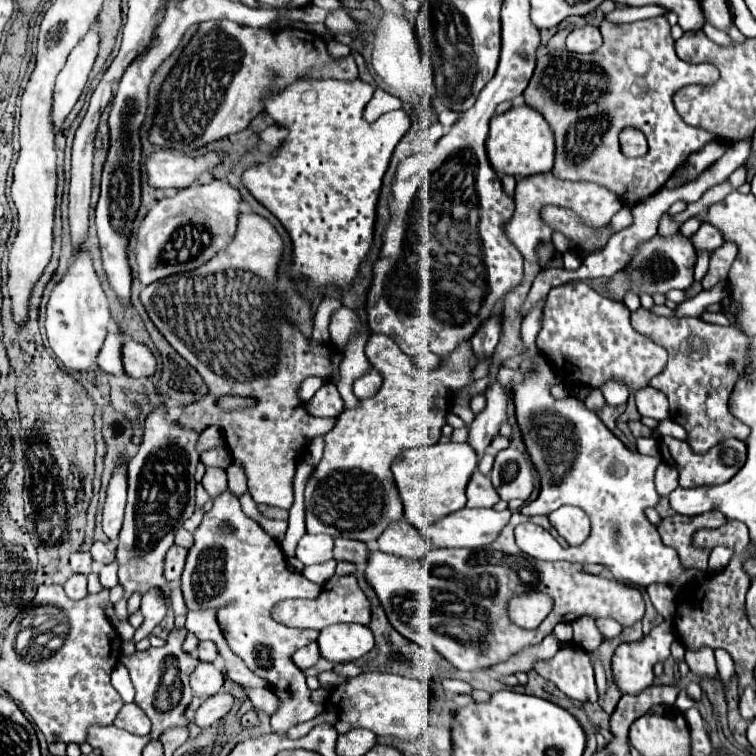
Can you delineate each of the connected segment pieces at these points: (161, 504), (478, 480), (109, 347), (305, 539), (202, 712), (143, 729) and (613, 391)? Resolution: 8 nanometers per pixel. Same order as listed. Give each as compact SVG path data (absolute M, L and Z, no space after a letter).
M155 409L145 421L143 443L139 445L137 455L129 461L127 483L127 507L125 521L119 533L117 563L119 563L119 585L123 585L123 601L115 603L119 617L127 619L127 599L133 593L145 595L147 591L159 591L167 601L171 601L171 591L163 579L163 559L167 549L173 545L175 533L183 527L185 519L193 515L195 509L195 467L197 451L195 443L199 433L183 429L177 423L165 419L165 409Z
M475 469L471 475L471 483L467 483L467 507L493 507L497 501L499 495L491 487L489 477Z
M115 329L113 333L107 335L105 345L97 357L97 365L101 371L111 373L111 375L125 375L123 365L119 361L119 345L121 345L121 331Z
M305 533L297 543L295 557L303 565L315 565L333 559L333 537Z
M219 693L219 695L213 695L211 699L207 699L195 713L195 719L193 723L201 729L207 729L211 725L215 725L219 719L223 719L229 709L233 707L233 697L229 693Z
M125 703L121 707L115 717L115 725L135 735L147 735L151 730L151 721L135 703Z
M615 379L607 381L605 385L601 385L601 393L603 393L605 401L607 401L609 405L613 405L613 407L627 403L627 399L629 399L629 395L631 395L629 387L627 387L623 381L615 381Z

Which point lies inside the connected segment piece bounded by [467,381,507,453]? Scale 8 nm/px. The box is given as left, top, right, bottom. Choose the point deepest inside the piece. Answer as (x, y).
(484, 428)

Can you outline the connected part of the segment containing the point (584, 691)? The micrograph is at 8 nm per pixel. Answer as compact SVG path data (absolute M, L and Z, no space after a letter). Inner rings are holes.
M563 645L557 655L549 661L539 661L535 671L553 681L567 697L577 699L581 703L597 701L594 668L581 647Z

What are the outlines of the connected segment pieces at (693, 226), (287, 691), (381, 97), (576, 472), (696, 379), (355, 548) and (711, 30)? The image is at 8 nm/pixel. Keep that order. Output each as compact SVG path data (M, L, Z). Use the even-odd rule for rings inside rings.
M691 217L689 221L685 221L685 223L681 225L679 233L681 233L683 237L687 237L687 239L689 239L689 237L699 229L699 225L701 225L701 223L703 223L703 219L701 219L701 217Z
M229 491L219 495L213 501L213 509L205 513L201 525L195 531L195 543L189 549L185 571L181 577L181 591L183 599L189 611L197 609L215 609L217 623L227 639L229 649L243 659L243 663L261 679L265 679L271 687L271 691L279 697L279 707L271 715L271 727L275 733L285 735L289 727L315 719L317 715L323 713L323 705L311 701L311 691L305 683L303 671L297 671L297 667L291 663L291 655L305 647L307 643L313 643L319 637L317 629L293 629L279 625L271 619L271 607L279 603L281 599L291 599L291 597L303 597L303 599L315 599L321 593L321 587L317 583L311 583L305 579L303 574L291 573L287 569L287 559L283 555L283 549L275 539L271 539L253 519L249 519L239 505L239 499L233 497Z
M375 89L375 95L373 95L373 99L369 101L369 105L365 107L365 119L377 119L377 117L381 117L383 113L387 113L387 111L391 111L391 109L401 109L401 101L397 99L397 97L393 97L393 95L389 95L389 93L385 93L383 89Z
M539 351L533 361L535 367L513 383L517 425L529 459L541 477L537 499L527 503L521 513L549 515L561 505L579 505L590 517L591 532L579 547L563 549L542 527L532 523L518 525L514 534L522 553L549 561L571 559L575 563L603 563L615 579L643 587L663 583L671 589L681 589L695 577L701 579L703 571L683 567L677 551L663 545L657 527L645 517L645 507L653 507L659 501L653 483L659 459L629 451L585 403L573 397L555 399L551 387L559 383L557 373Z
M643 307L631 313L631 325L637 333L649 337L669 353L665 369L649 381L649 387L667 395L671 419L687 429L687 441L693 451L709 451L709 447L727 437L745 441L749 427L735 419L727 409L733 385L749 365L745 353L747 337L743 331L735 329L733 325L711 325L699 317L659 317Z
M335 539L335 561L349 561L355 565L365 565L369 557L367 545L353 539Z
M705 23L703 33L705 33L713 43L717 43L717 45L721 45L721 47L729 47L729 45L733 43L731 37L729 37L727 33L723 33L723 31L715 31L715 27L711 27L709 23Z

